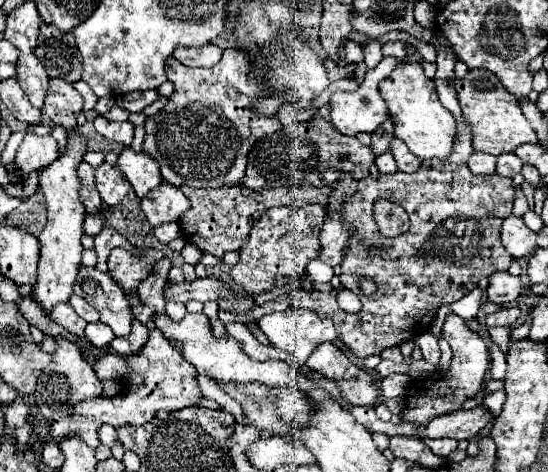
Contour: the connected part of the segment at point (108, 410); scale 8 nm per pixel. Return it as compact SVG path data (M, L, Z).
M158 328L150 330L148 342L140 352L130 356L120 356L120 358L126 362L128 368L128 382L124 384L122 392L112 398L98 396L96 400L80 402L74 414L70 414L70 418L52 424L50 436L54 442L60 442L62 438L82 438L90 448L96 448L100 444L96 432L100 424L142 426L148 420L152 420L158 410L174 412L192 406L202 396L200 386L196 382L196 368L182 356L182 352L178 352L168 344L168 340Z

